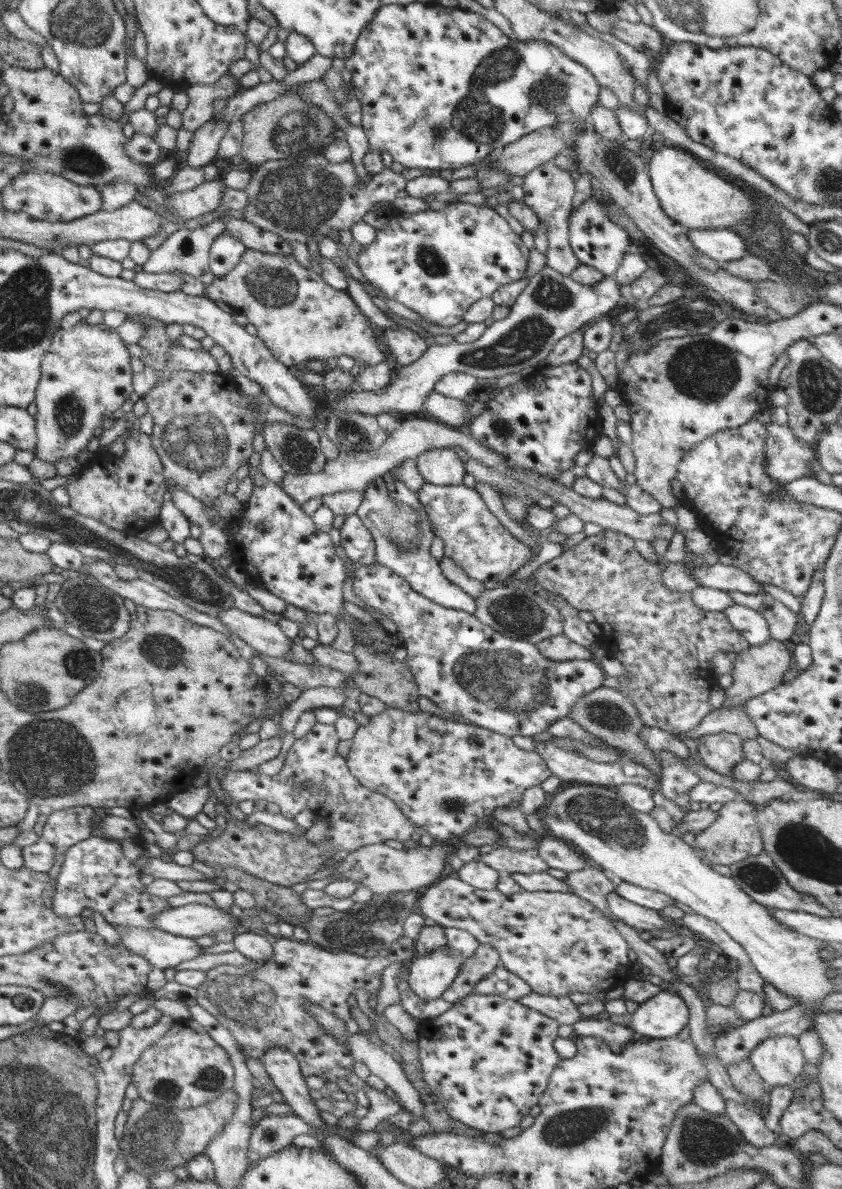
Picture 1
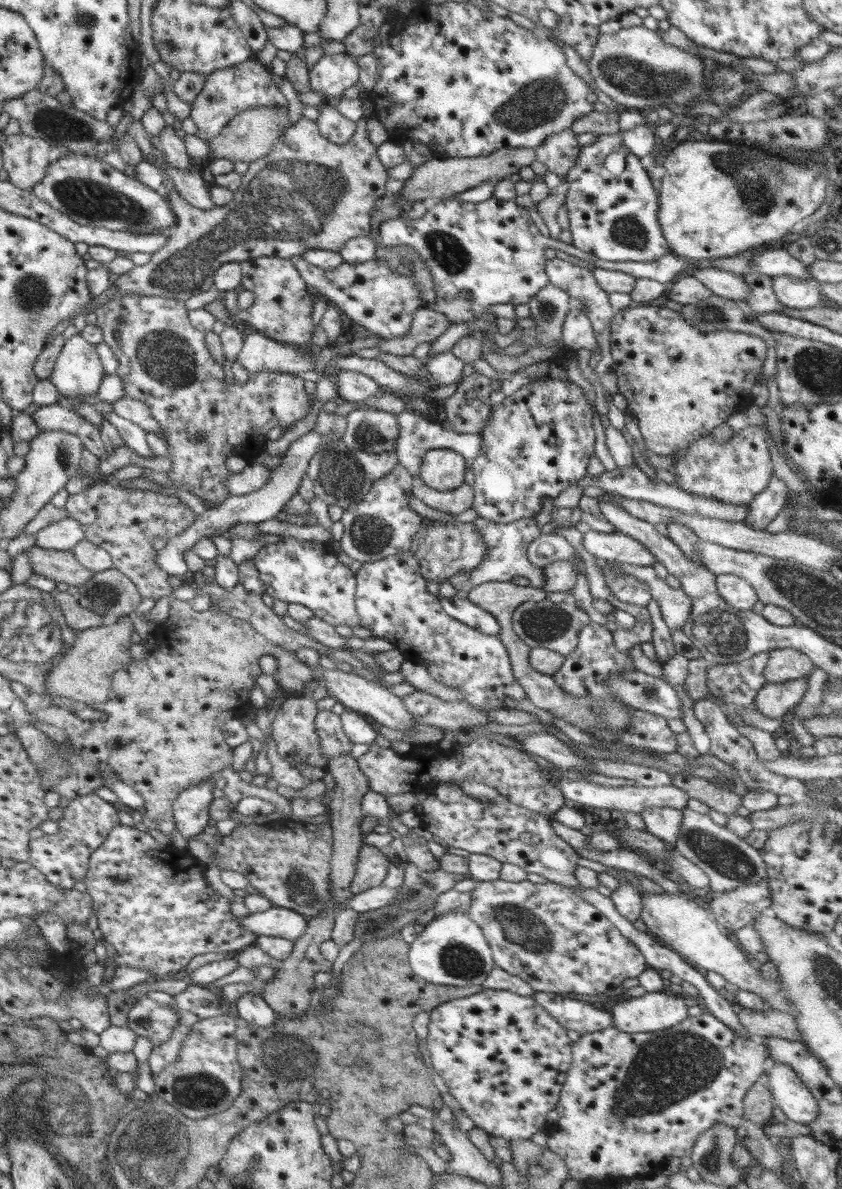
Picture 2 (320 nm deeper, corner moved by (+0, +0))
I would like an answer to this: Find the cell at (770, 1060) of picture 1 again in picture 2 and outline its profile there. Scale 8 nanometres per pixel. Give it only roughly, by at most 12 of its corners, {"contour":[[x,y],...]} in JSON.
{"contour":[[787,1064],[763,1077],[788,1120],[817,1120],[817,1099]]}

